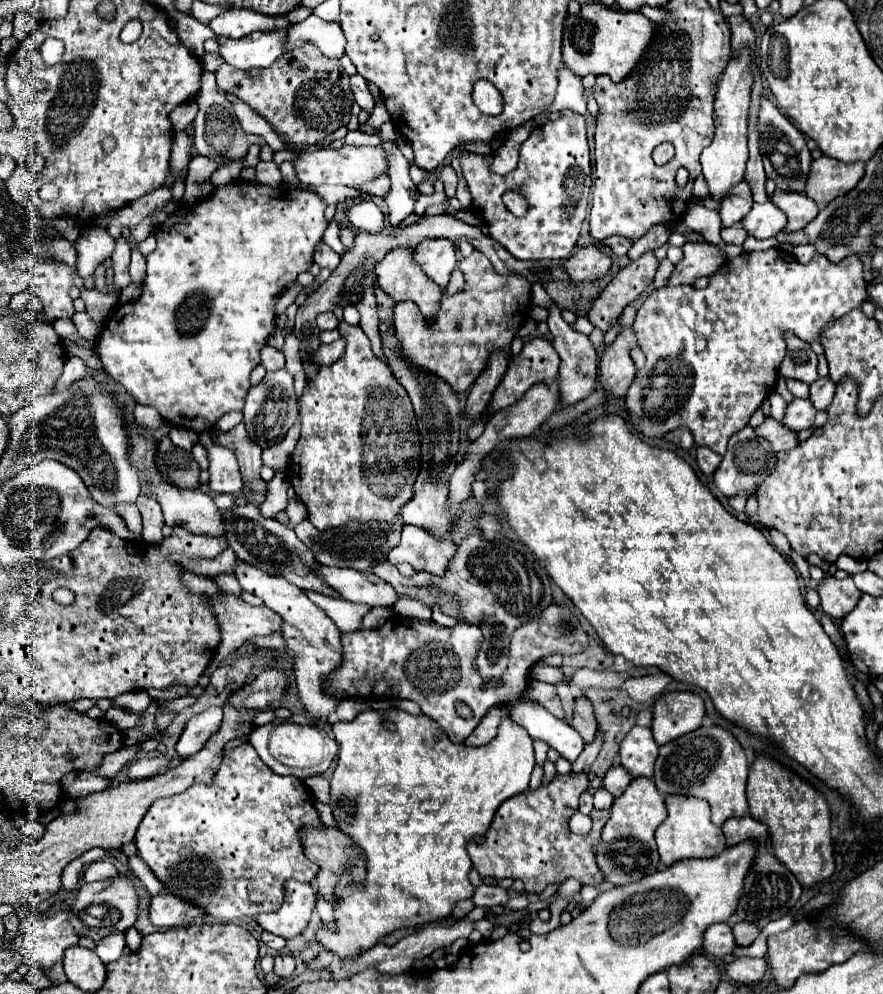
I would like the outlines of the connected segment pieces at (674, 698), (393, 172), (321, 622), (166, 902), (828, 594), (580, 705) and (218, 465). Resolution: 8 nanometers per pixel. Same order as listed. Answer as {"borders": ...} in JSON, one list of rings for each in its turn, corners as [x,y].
{"borders":[[[[670,691],[656,699],[652,733],[658,745],[690,733],[702,725],[704,701],[692,691]]],[[[392,157],[392,167],[390,167],[388,175],[392,179],[390,193],[386,195],[388,221],[396,227],[406,215],[412,213],[420,191],[416,189],[416,185],[412,183],[412,179],[410,179],[410,175],[406,171],[406,159]]],[[[242,561],[236,565],[234,573],[244,591],[254,593],[256,597],[260,597],[264,601],[266,607],[270,607],[272,611],[282,615],[282,619],[284,619],[282,635],[286,639],[288,649],[294,653],[294,675],[296,675],[298,695],[304,703],[306,713],[312,719],[326,721],[328,715],[342,703],[328,695],[326,685],[324,685],[326,675],[336,671],[336,667],[340,667],[340,663],[342,663],[342,631],[326,615],[326,611],[316,607],[302,589],[288,583],[286,579],[270,577],[268,573],[260,571],[258,567],[250,567],[248,563],[242,563]]],[[[164,893],[152,897],[150,913],[148,913],[150,923],[154,927],[164,927],[164,929],[194,923],[194,919],[200,915],[202,911],[196,911],[196,907],[188,907],[188,903],[184,903],[182,899],[172,899],[172,895],[164,895]]],[[[830,575],[818,585],[818,595],[824,613],[834,619],[842,619],[856,607],[862,593],[856,589],[850,575],[844,579],[836,579]]],[[[586,697],[576,699],[572,727],[580,733],[584,743],[592,743],[596,733],[598,733],[598,723],[596,723],[596,717],[594,717],[594,709],[592,709],[592,703]]],[[[208,433],[200,435],[200,443],[208,449],[210,489],[214,493],[238,493],[242,489],[242,477],[236,453],[228,447],[208,441]]]]}

